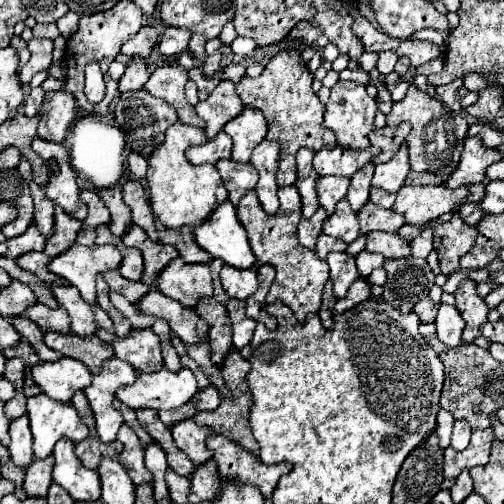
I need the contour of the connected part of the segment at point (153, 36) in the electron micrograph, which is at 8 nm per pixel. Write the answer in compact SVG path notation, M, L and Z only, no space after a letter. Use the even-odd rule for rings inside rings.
M142 26L140 32L124 44L122 54L126 54L126 56L140 54L142 58L148 58L150 52L152 52L152 46L156 42L158 42L158 30L152 28L152 26Z

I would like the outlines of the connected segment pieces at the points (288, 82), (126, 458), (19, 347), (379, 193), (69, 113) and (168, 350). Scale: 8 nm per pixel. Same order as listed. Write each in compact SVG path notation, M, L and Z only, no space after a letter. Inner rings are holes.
M300 44L286 48L270 58L270 62L264 66L262 74L258 78L244 76L236 92L244 106L254 106L262 110L264 118L268 120L268 140L280 140L282 144L282 156L278 166L278 186L294 184L296 180L296 152L306 146L310 150L320 150L322 146L334 146L336 138L334 132L324 128L322 116L324 116L324 104L318 100L318 96L312 90L312 72L308 70L306 62L300 56Z
M128 424L120 426L118 440L124 444L124 450L116 456L116 460L124 464L124 470L132 476L132 482L134 484L152 482L152 474L144 466L144 448Z
M22 340L20 344L16 344L16 348L6 348L4 356L6 358L20 358L28 368L34 366L34 364L38 364L38 356L36 356L34 348L26 340Z
M370 188L370 202L374 202L376 206L380 206L380 208L392 208L394 200L396 200L396 194L384 192L380 188Z
M64 90L46 92L40 112L38 136L50 142L62 142L66 138L70 124L76 118L74 108L76 108L76 100L72 94Z
M162 340L162 356L164 356L164 366L168 366L168 370L180 370L180 356L176 354L176 350L168 340Z

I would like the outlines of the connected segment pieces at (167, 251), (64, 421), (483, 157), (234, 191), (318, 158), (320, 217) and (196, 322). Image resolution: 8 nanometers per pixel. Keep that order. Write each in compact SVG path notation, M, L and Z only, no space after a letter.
M152 240L142 242L138 248L140 248L142 256L144 256L144 276L142 276L142 282L146 282L146 284L154 284L158 272L172 258L178 256L178 250L174 246L164 246L164 244L158 244L158 242L152 242Z
M46 394L28 398L28 418L34 436L34 458L46 458L62 436L68 436L72 442L80 442L88 436L88 428L76 408L50 400Z
M466 138L464 148L460 154L460 164L448 176L444 186L448 188L458 188L464 184L476 184L484 180L484 170L502 160L502 154L496 148L486 148L480 138Z
M220 160L216 162L216 170L220 172L224 188L228 190L228 200L234 206L258 182L258 172L256 168L252 168L252 164L236 164L236 160Z
M322 148L314 154L314 170L320 176L346 176L350 178L358 168L376 156L376 148L366 148L364 152L352 152L352 148Z
M318 208L312 218L302 218L300 220L300 224L298 224L298 240L300 240L302 246L306 246L310 250L314 248L316 238L322 232L322 222L324 222L326 216L328 216L326 210L324 208Z
M150 290L138 304L138 308L146 314L164 318L172 332L184 342L184 344L196 344L206 336L208 324L194 312L192 308L184 308L180 302L164 296L162 292Z

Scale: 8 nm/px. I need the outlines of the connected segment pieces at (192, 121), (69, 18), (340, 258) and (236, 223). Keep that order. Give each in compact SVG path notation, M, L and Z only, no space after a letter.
M170 62L170 64L158 66L150 74L148 82L144 84L144 90L148 90L156 98L162 98L164 102L168 102L178 112L180 122L204 128L204 120L200 120L194 106L190 106L184 98L186 80L188 80L188 70L176 62Z
M68 12L68 14L64 14L56 24L58 24L58 30L60 30L60 34L64 36L64 38L70 38L74 32L76 32L76 28L78 28L78 14L74 14L74 12Z
M332 252L328 254L326 262L330 266L330 280L334 284L334 296L344 298L350 284L360 278L356 264L354 264L354 256L344 254L344 252Z
M228 200L218 204L216 210L194 228L194 240L210 256L220 258L228 266L244 270L256 264L246 230Z

